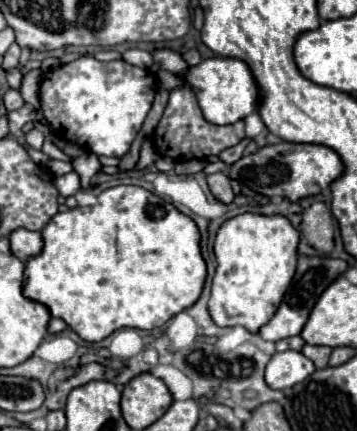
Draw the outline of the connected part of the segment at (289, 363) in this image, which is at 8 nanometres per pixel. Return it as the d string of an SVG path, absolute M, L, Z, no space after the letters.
M295 350L275 352L265 370L265 382L273 390L283 390L303 382L309 374L315 372L315 364Z

